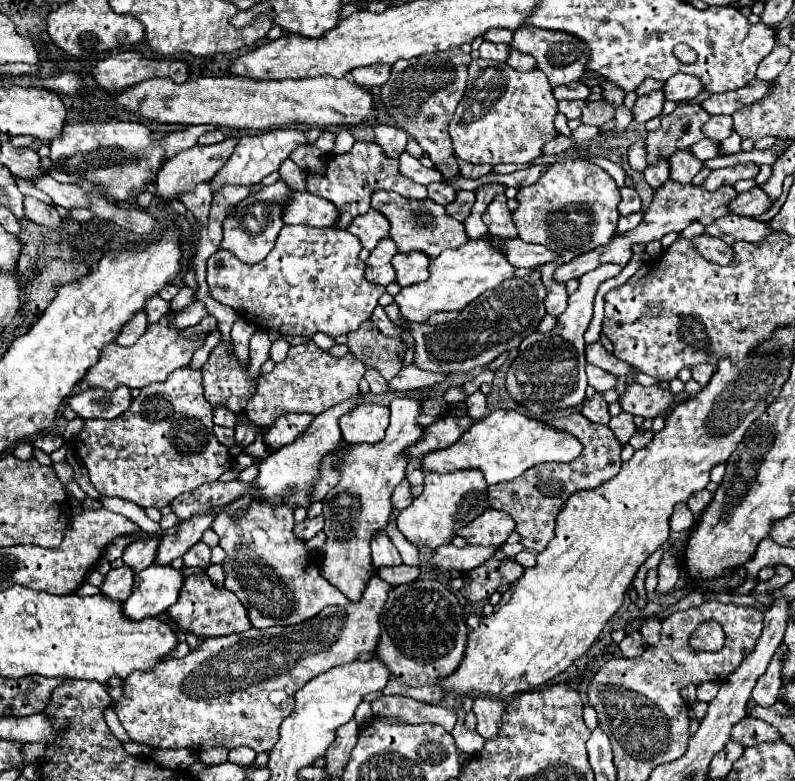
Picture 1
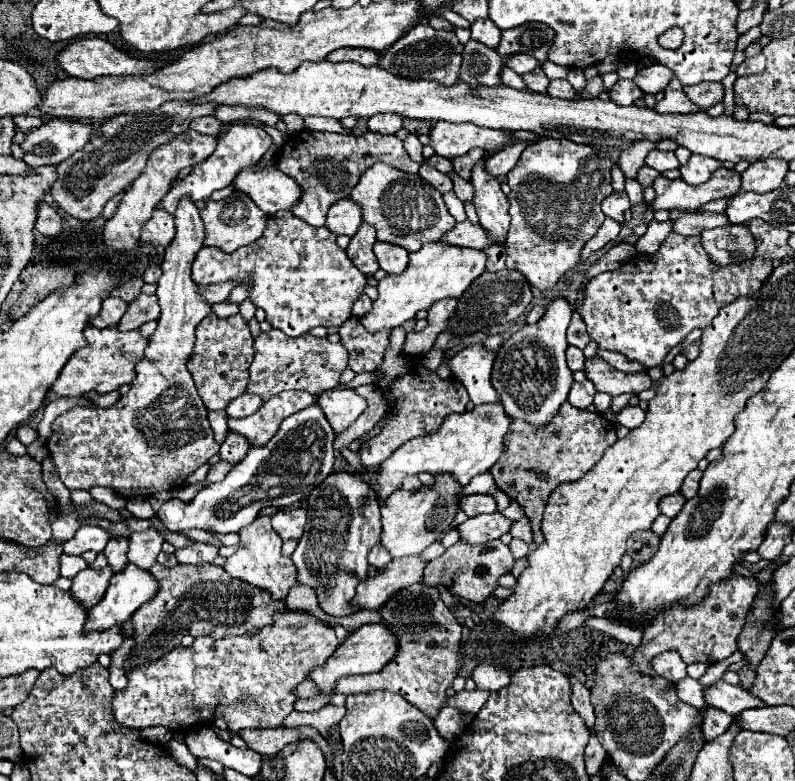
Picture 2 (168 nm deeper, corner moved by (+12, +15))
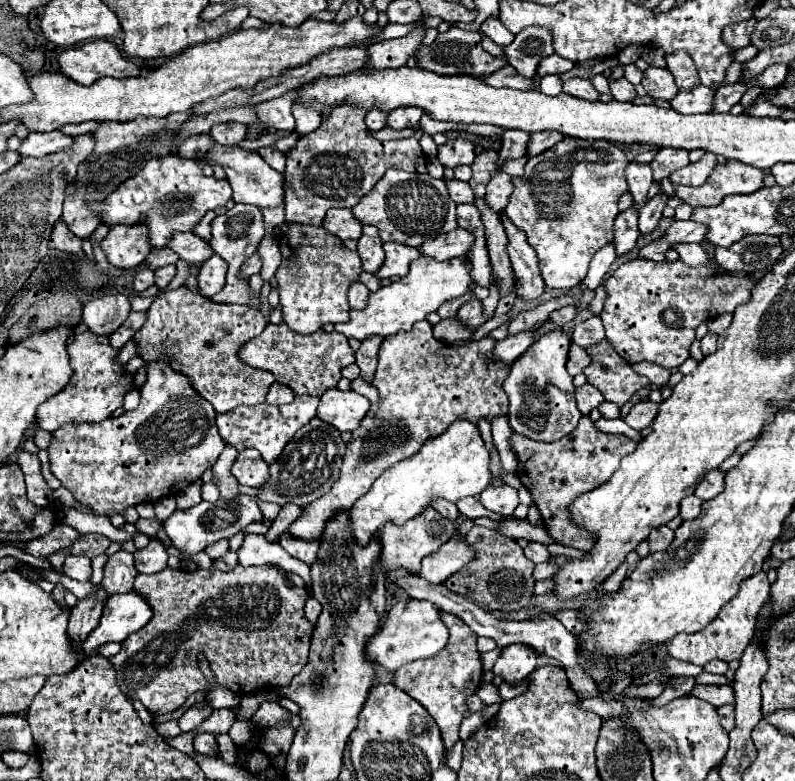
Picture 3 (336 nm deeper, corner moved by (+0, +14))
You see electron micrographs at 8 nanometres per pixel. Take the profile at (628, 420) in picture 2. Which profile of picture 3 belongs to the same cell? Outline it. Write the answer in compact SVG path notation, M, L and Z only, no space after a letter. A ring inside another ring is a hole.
M640 401L640 403L636 403L636 405L630 409L630 413L624 417L624 421L626 421L632 429L642 431L642 429L646 429L646 427L652 425L656 413L658 413L658 405L656 405L656 403L652 403L652 401Z

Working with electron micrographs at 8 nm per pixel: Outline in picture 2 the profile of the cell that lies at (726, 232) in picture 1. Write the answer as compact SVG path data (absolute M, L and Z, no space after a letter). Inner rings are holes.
M692 212L692 214L682 214L676 222L674 222L674 232L680 236L700 236L704 230L708 228L716 228L716 226L726 226L728 220L724 214L700 214L700 212Z

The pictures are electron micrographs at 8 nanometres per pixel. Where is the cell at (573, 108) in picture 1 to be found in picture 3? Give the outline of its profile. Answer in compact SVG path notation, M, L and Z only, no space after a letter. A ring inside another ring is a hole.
M568 79L564 81L564 93L580 97L580 99L588 99L588 101L598 101L598 91L592 87L592 83L588 79Z

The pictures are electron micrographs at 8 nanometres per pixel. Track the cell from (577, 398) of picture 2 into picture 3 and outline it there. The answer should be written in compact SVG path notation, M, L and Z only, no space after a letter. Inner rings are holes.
M590 383L576 389L576 403L578 403L580 413L584 413L584 415L588 415L592 409L596 409L602 401L604 401L602 393Z

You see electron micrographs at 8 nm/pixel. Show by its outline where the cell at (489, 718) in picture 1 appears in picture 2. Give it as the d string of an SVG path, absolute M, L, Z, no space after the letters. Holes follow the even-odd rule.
M492 660L480 662L474 668L474 672L472 672L472 678L476 682L476 688L490 690L490 692L496 692L498 688L504 688L506 684L510 684L510 676L512 676L512 670L510 668L500 666L500 664L494 664Z

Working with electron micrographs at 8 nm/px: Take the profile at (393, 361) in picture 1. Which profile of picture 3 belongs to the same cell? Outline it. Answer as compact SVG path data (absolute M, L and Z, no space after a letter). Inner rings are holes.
M368 337L366 341L362 341L360 349L356 351L356 365L360 367L360 377L370 383L374 373L376 373L376 365L378 365L378 349L382 345L384 337Z

